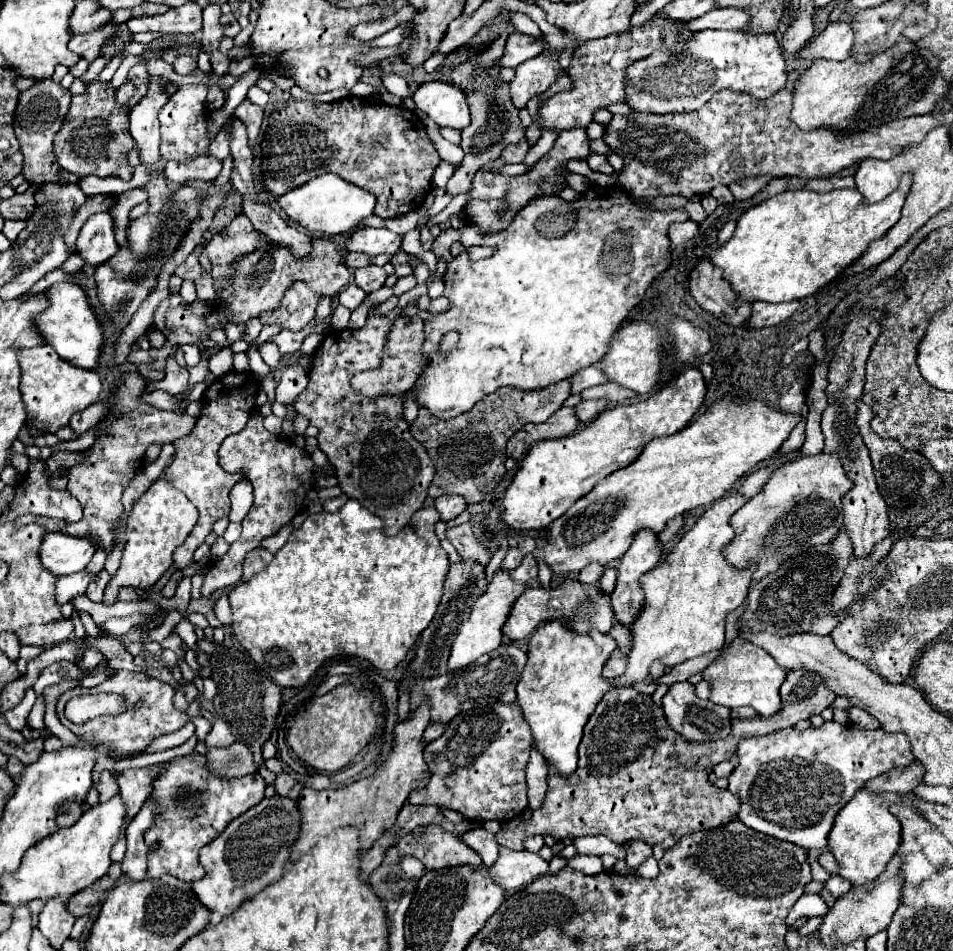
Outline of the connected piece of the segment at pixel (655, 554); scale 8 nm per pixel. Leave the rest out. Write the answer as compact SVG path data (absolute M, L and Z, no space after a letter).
M643 529L643 531L637 531L635 533L635 539L631 543L631 547L627 549L627 553L621 557L619 561L619 575L617 575L617 585L615 585L615 591L611 593L611 605L613 611L615 611L615 617L619 623L623 625L631 625L637 617L637 613L641 611L643 607L643 589L639 585L639 577L643 573L647 573L649 569L653 569L659 559L661 559L661 543L659 543L659 535L651 529Z

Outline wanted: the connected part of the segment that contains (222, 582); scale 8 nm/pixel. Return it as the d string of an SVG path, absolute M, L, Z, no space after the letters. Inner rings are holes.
M255 415L251 417L251 421L247 423L247 427L243 431L229 435L221 443L219 465L225 472L231 474L239 469L245 471L247 479L253 485L255 499L253 499L253 505L251 505L247 517L241 521L241 525L243 525L241 537L229 547L229 551L219 561L213 563L213 567L211 567L213 573L205 573L205 583L201 587L203 597L211 597L211 593L215 593L217 589L235 585L243 575L245 555L249 551L253 551L255 547L259 547L259 543L265 537L277 535L281 527L291 523L291 519L301 511L307 491L311 491L315 487L317 475L333 475L333 471L335 471L331 465L317 467L305 449L297 447L289 437L269 433L263 427L263 419L255 417ZM265 507L271 507L271 513Z

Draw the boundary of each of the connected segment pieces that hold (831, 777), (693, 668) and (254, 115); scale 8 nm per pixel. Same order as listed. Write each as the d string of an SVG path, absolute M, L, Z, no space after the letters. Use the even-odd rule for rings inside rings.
M835 721L823 723L819 729L809 727L805 731L797 731L789 727L763 737L743 739L737 747L737 757L739 765L729 777L729 791L741 797L739 821L763 835L795 843L803 849L823 849L827 845L827 835L833 827L835 815L871 777L915 763L907 735L883 729L863 731L855 725L839 725Z
M711 651L707 655L697 656L693 659L686 661L680 665L672 668L669 674L664 675L658 679L659 684L666 684L668 686L675 682L687 681L692 675L702 672L713 659L720 655L721 651ZM706 656L708 659L706 659Z
M245 99L237 109L235 109L235 117L241 119L247 127L247 133L249 133L249 145L253 147L257 135L259 135L259 127L263 123L263 109L255 103L251 103L249 99Z

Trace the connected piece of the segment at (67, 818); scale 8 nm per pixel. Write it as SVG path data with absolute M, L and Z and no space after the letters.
M69 803L69 805L67 805L67 813L65 813L65 811L61 811L61 813L59 813L59 819L57 819L59 829L75 825L75 823L79 821L79 817L81 817L81 815L83 815L83 809L75 809L75 803Z

